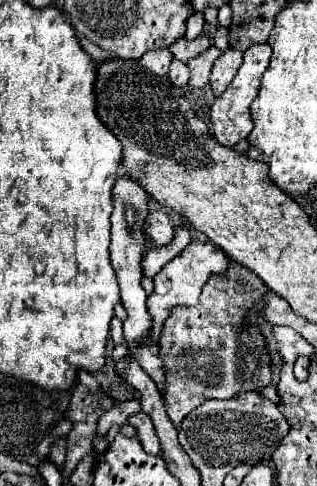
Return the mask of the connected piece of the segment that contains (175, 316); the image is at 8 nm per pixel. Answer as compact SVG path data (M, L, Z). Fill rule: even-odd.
M231 262L225 276L211 276L205 284L199 302L193 308L175 306L171 308L169 318L163 324L159 344L161 344L161 360L167 374L167 390L165 390L165 408L171 422L179 428L181 420L193 412L201 402L209 398L233 398L245 390L261 390L271 384L271 356L267 350L265 336L257 326L243 326L245 316L255 306L257 298L267 294L267 286L253 272L243 268L237 262Z

